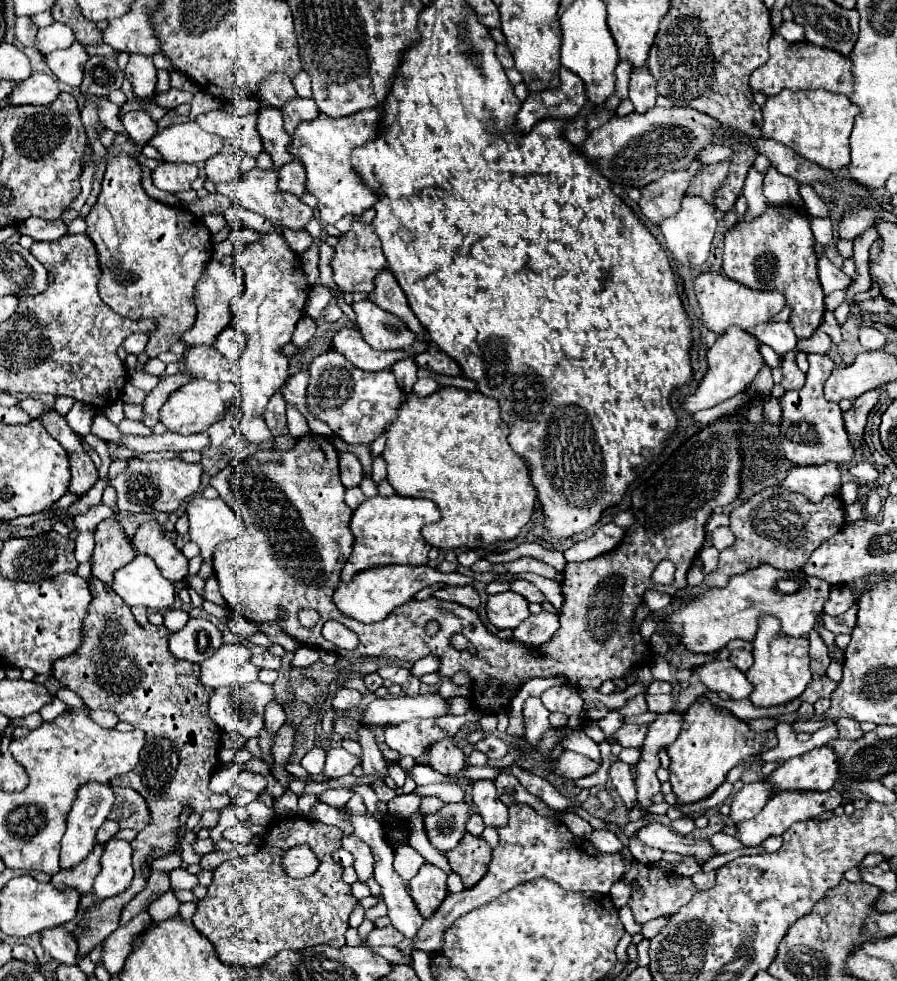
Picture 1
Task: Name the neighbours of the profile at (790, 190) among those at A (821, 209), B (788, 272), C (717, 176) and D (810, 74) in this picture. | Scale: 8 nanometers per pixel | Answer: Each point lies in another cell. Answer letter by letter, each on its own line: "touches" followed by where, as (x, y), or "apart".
A: touches (801, 198)
B: touches (785, 206)
C: apart
D: apart

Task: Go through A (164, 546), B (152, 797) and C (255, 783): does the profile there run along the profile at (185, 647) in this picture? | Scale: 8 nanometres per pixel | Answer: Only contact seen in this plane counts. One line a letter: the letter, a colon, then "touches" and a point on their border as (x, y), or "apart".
A: apart
B: touches (176, 656)
C: apart

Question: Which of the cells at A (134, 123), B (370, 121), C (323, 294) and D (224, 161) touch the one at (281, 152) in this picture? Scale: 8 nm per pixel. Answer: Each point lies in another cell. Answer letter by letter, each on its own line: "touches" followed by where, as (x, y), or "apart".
A: apart
B: touches (289, 149)
C: apart
D: apart

